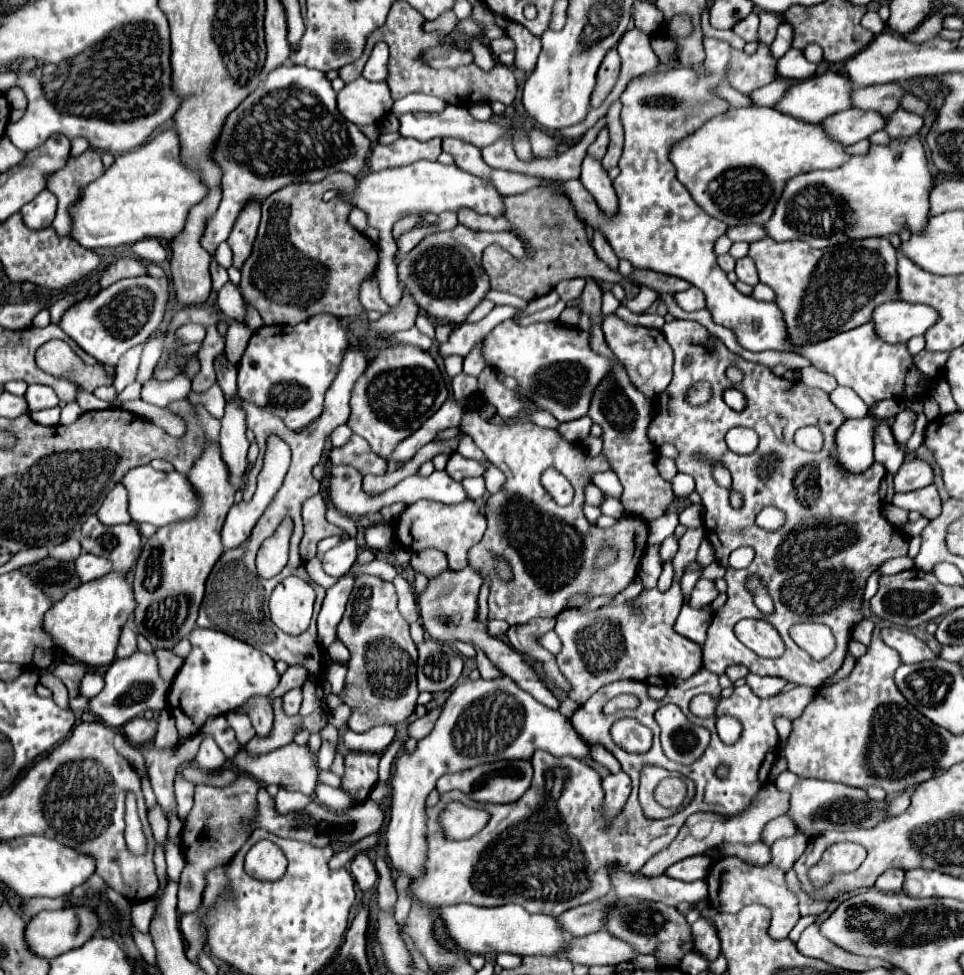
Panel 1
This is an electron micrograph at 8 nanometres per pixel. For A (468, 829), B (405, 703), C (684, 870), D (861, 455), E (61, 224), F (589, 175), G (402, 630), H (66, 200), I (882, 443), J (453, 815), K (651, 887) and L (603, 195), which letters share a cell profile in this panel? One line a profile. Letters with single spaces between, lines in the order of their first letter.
A J
B G
C
D
E H
F L
I
K

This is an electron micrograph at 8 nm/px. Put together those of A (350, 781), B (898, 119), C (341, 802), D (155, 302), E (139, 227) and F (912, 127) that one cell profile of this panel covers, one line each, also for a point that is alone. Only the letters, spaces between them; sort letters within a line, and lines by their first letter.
A
B F
C
D
E

